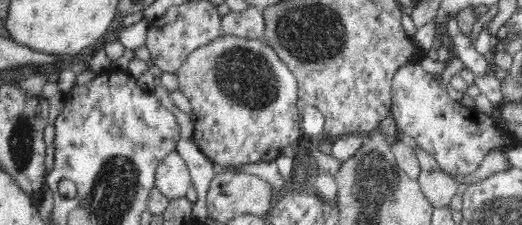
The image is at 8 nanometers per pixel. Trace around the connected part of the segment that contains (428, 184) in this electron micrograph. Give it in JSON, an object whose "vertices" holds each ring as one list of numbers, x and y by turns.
{"vertices":[[441,169,433,171,421,171,417,179,425,198,431,202,433,209,446,206,457,193,457,182,454,177]]}

